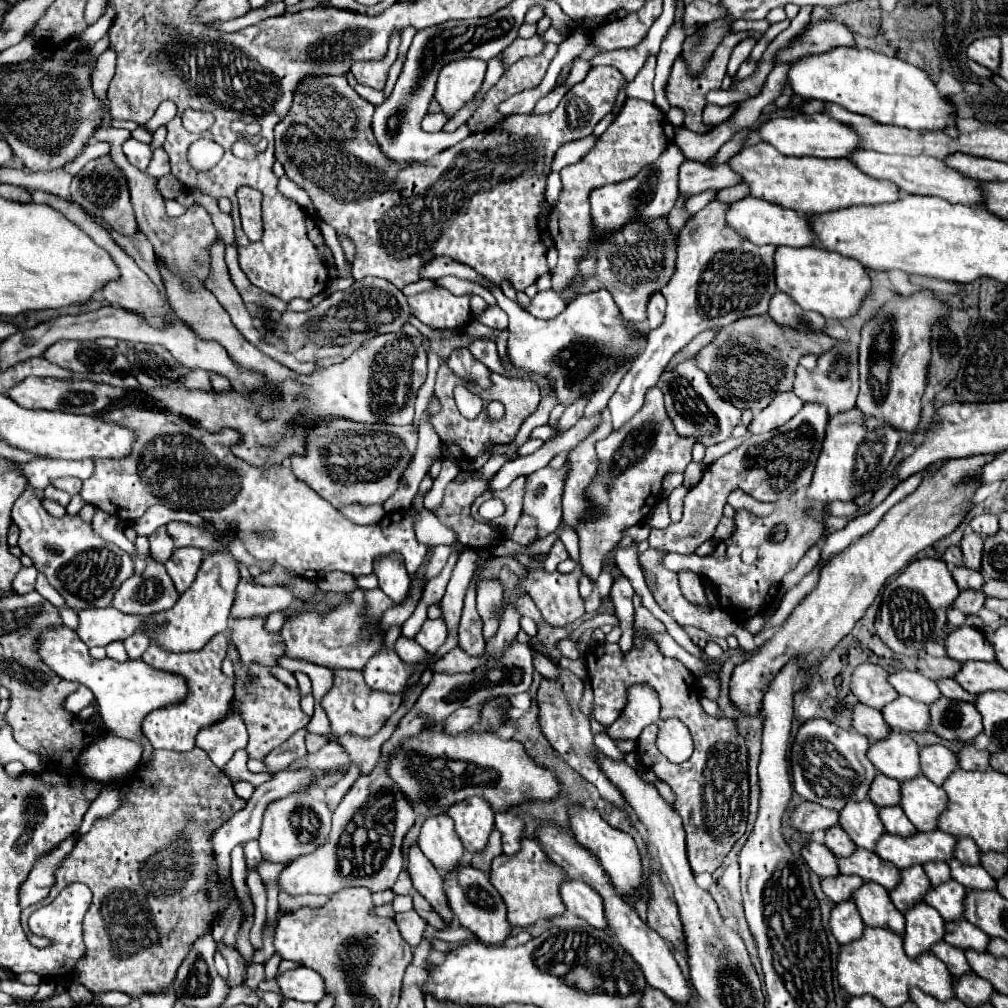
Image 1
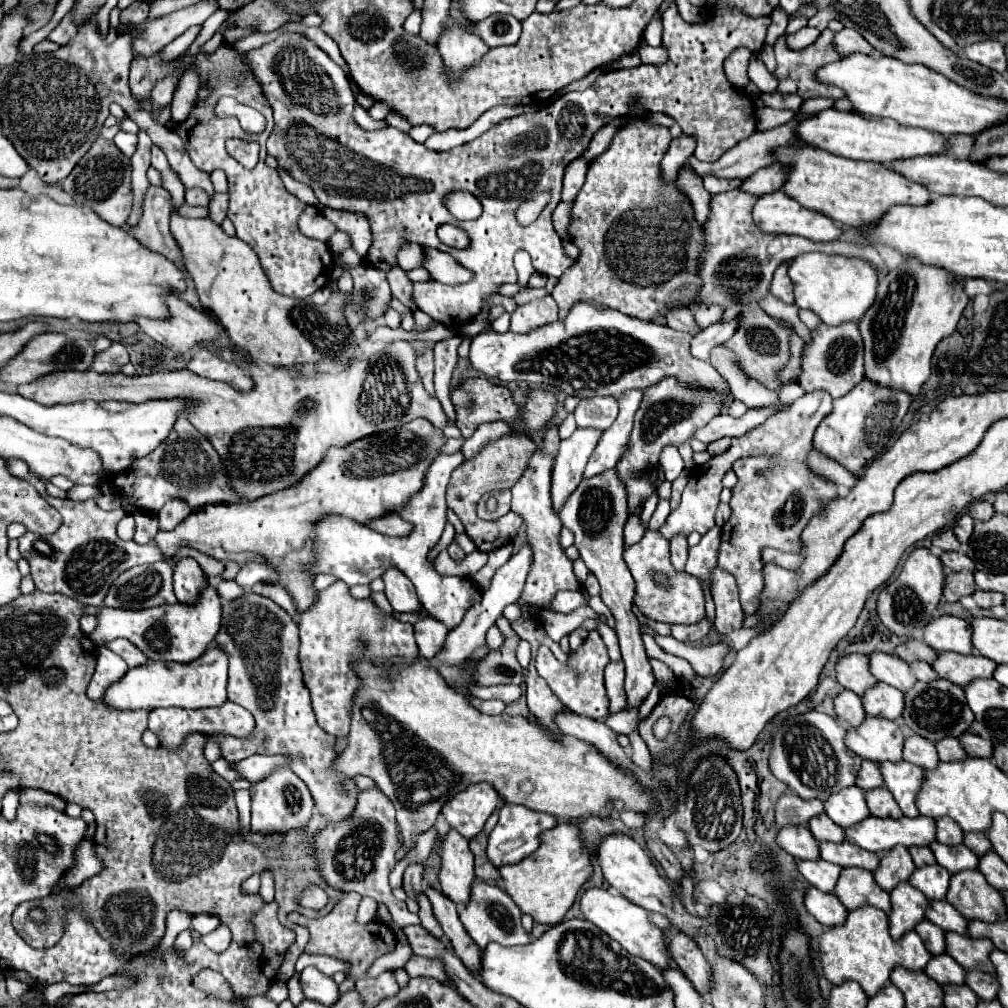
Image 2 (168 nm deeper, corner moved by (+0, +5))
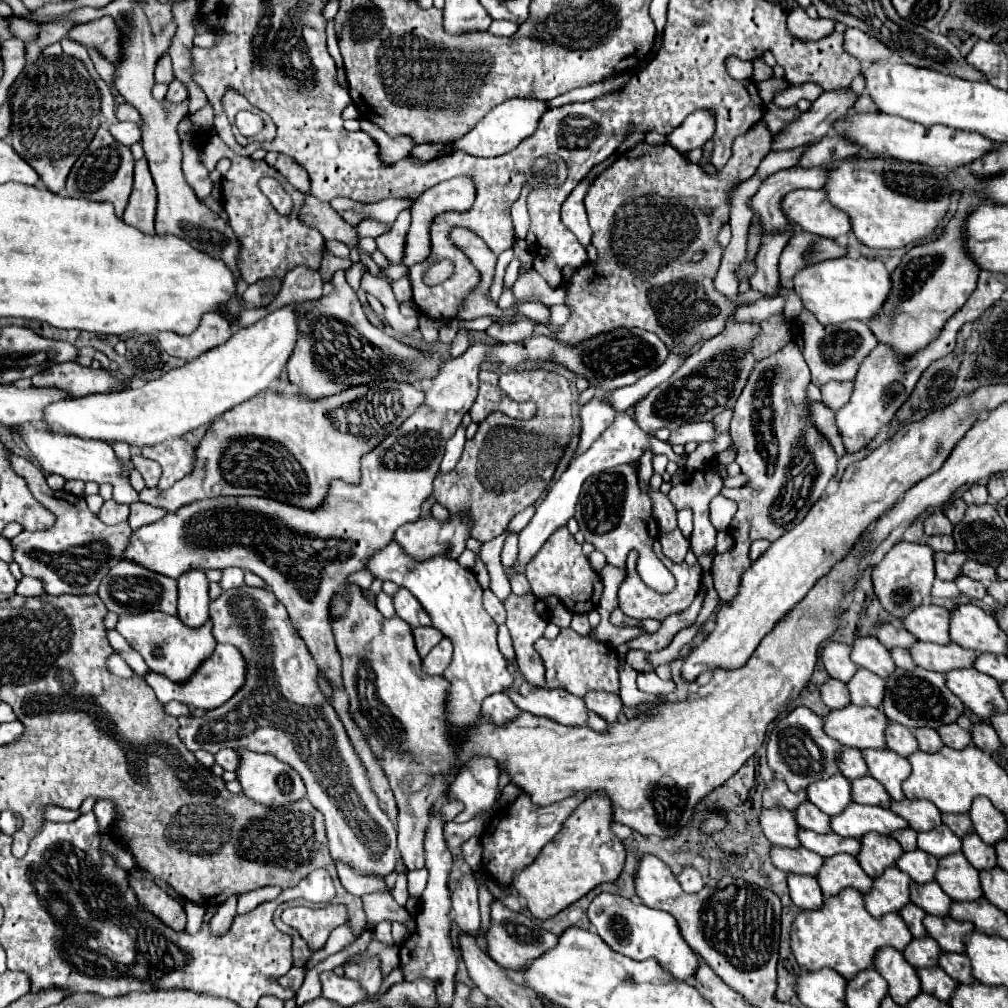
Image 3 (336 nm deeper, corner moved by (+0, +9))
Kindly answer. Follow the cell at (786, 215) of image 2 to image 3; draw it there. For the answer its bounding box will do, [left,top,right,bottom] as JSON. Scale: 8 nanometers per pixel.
[780,190,850,238]

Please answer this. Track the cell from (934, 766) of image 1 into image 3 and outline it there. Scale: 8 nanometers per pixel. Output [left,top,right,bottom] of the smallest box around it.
[886,722,918,756]

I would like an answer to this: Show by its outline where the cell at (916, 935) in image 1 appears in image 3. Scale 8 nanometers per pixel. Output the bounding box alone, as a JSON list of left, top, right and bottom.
[866,866,910,918]

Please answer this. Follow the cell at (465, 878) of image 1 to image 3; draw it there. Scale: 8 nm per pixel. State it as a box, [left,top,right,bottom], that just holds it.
[486,900,556,970]

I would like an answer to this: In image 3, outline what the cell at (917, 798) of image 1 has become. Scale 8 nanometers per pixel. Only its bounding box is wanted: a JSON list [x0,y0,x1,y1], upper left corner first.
[862,748,912,802]

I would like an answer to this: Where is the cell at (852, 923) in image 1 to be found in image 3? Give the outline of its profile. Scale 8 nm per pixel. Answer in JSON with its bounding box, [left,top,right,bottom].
[788,876,824,910]

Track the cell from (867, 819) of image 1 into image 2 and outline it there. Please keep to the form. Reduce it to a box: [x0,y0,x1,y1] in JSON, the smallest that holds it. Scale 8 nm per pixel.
[824,786,870,828]

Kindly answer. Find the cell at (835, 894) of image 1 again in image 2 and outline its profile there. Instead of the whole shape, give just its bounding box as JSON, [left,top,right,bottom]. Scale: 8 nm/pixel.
[796,860,842,892]

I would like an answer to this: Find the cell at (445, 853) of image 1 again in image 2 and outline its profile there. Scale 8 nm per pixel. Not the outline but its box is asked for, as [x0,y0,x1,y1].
[440,828,476,906]

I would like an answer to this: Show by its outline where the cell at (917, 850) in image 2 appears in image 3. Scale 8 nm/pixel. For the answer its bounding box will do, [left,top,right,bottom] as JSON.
[892,828,918,852]

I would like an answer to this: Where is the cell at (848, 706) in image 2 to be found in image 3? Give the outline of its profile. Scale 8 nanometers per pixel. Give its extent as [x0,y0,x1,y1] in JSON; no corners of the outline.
[822,680,850,710]

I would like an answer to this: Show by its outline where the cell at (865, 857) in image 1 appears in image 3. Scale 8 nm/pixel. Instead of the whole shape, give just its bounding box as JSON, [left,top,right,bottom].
[798,830,860,858]

